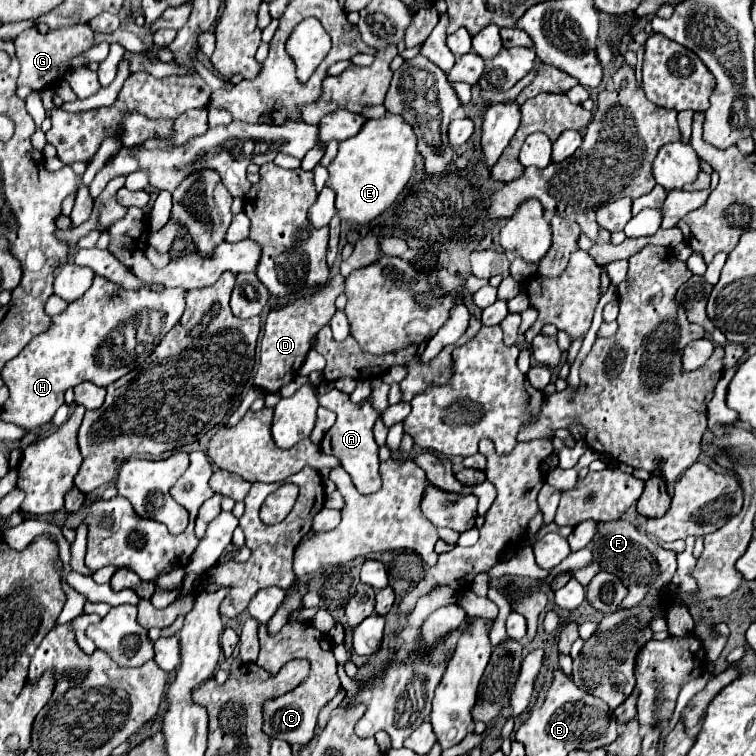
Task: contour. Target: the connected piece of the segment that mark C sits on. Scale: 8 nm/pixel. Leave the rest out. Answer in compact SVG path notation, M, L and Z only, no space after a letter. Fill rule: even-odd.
M288 623L288 627L284 625L276 635L270 635L266 631L266 625L260 625L258 635L260 635L260 655L256 663L264 667L266 671L278 673L278 669L284 663L296 657L306 657L312 663L312 671L304 683L300 683L290 693L264 703L264 733L272 739L284 739L290 745L294 743L306 745L314 737L314 727L316 727L320 709L330 699L334 699L342 687L340 677L336 673L336 659L332 653L332 645L326 639L326 635L316 631L310 623Z

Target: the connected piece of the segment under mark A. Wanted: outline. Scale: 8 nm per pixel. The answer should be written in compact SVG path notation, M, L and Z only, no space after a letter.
M332 389L326 395L318 395L318 401L322 407L328 407L330 411L336 413L336 423L326 435L326 439L330 439L330 453L336 455L340 465L350 473L350 477L360 493L376 493L382 483L380 471L378 471L378 467L380 467L378 449L380 447L372 435L372 427L374 427L374 421L378 419L378 413L372 409L372 405L368 401L350 403L348 395L338 389Z

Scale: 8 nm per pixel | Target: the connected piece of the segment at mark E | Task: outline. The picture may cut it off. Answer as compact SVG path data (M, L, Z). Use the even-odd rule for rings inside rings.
M388 113L382 119L368 119L362 131L356 137L346 139L338 145L338 155L330 163L330 179L320 193L318 201L310 207L308 219L310 223L320 229L328 227L330 219L338 215L350 223L370 223L378 215L382 215L388 207L396 203L400 193L404 191L406 183L412 177L414 161L418 157L416 151L416 137L410 125L404 123L400 115ZM334 193L336 193L336 207L334 207Z

